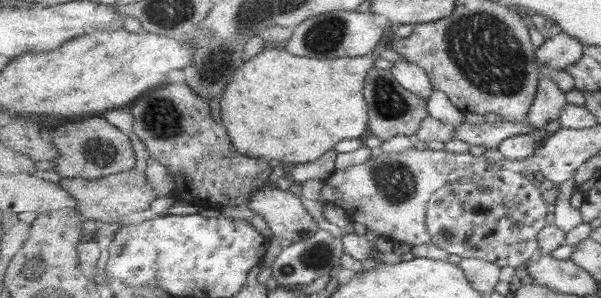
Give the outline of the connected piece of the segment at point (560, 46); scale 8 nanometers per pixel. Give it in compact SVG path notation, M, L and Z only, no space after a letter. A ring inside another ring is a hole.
M561 32L538 47L538 63L556 70L567 70L584 57L585 46L579 40Z

